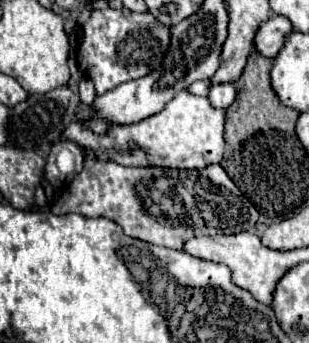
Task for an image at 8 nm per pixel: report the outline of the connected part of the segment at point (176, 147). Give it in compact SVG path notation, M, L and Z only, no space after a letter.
M187 91L177 93L163 111L135 123L135 125L113 125L107 135L95 135L83 129L81 121L93 115L91 107L81 105L75 121L65 129L63 139L75 141L81 149L93 149L97 157L117 161L125 167L171 167L171 169L203 169L223 161L225 151L225 109L211 107L207 97L197 97Z

